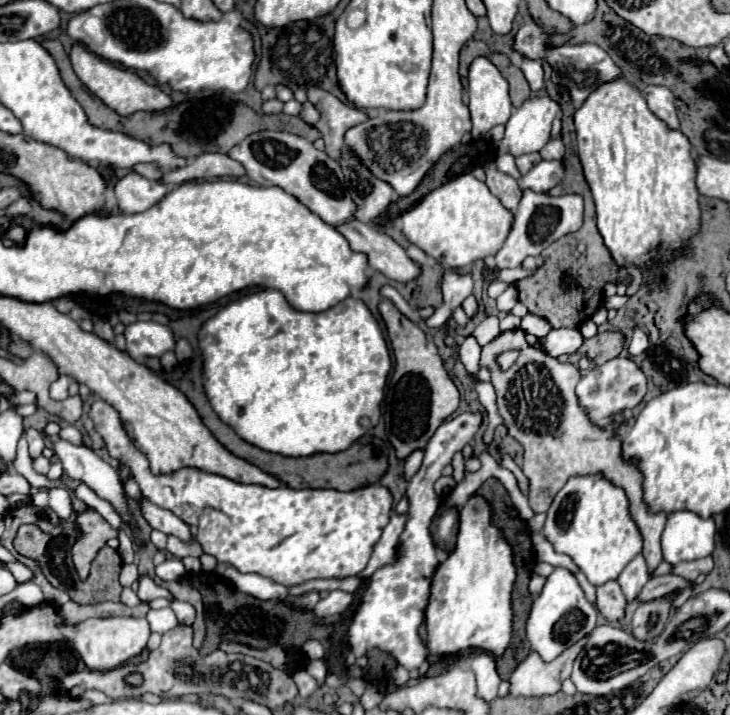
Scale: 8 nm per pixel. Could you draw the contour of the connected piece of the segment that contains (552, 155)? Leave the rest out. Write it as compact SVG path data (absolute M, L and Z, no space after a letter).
M552 138L542 150L540 150L540 156L544 160L562 160L564 156L564 144L560 138Z

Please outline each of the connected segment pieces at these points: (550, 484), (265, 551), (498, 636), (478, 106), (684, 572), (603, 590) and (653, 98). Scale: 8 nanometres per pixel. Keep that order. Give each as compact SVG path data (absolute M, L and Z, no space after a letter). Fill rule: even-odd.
M522 330L502 332L496 340L486 344L482 348L480 364L492 370L492 384L498 396L498 410L506 422L508 434L524 446L524 474L530 478L528 500L532 510L536 514L546 512L552 504L554 494L566 484L570 476L602 472L606 478L626 490L632 518L636 520L644 538L642 554L652 572L662 562L660 534L666 524L666 512L648 510L648 504L642 496L642 472L638 472L638 464L634 464L634 460L626 460L622 456L622 438L618 436L618 428L624 424L624 416L612 416L612 430L598 428L590 420L586 408L578 404L576 384L582 378L580 370L570 362L558 362L556 358L548 358L544 352L528 346ZM512 348L522 350L522 354L508 372L500 372L494 364L494 356L502 350Z
M94 400L90 416L96 432L108 444L110 456L132 470L140 492L156 506L180 516L188 526L196 526L204 552L208 544L214 544L216 550L218 546L220 550L228 546L228 560L234 560L232 566L242 574L262 574L284 586L298 586L314 578L348 578L360 574L378 544L382 528L390 522L392 496L380 484L354 492L294 490L288 486L272 490L256 484L238 484L198 468L154 476L146 454L132 444L120 414L110 404Z
M472 494L468 502L460 508L460 530L456 548L450 552L446 562L442 562L432 580L430 604L426 610L426 630L428 630L428 652L436 656L456 656L464 650L488 650L500 656L512 636L512 590L516 580L514 568L514 548L506 544L502 528L492 522L492 504L480 496Z
M476 58L468 74L468 108L472 118L472 136L486 136L486 132L510 118L512 104L508 84L498 68L486 60Z
M706 556L706 560L692 560L692 562L682 562L682 564L674 564L672 566L672 574L682 576L686 580L696 580L700 574L708 574L712 570L712 558Z
M610 580L602 586L596 586L596 606L602 612L602 616L610 622L616 622L624 616L624 608L626 608L626 598L620 590L620 584L616 580Z
M648 86L644 90L644 98L648 102L648 108L660 120L664 120L670 128L680 128L676 108L674 108L674 94L668 88L664 88L664 86Z

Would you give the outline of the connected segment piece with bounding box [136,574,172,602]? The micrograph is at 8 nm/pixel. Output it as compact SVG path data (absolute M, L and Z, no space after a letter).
M144 574L144 576L140 576L138 578L138 584L140 584L140 588L138 588L138 598L140 600L154 600L154 598L158 598L158 596L164 596L164 598L172 598L170 596L170 592L168 590L164 590L164 588L160 588L160 586L156 586L156 582L148 576L148 574Z

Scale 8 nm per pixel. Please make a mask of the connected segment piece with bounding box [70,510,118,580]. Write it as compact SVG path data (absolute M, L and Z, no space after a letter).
M96 510L78 512L74 518L74 528L78 530L80 536L72 544L70 554L80 580L86 580L90 562L94 560L98 550L106 544L106 540L118 536L118 532Z

